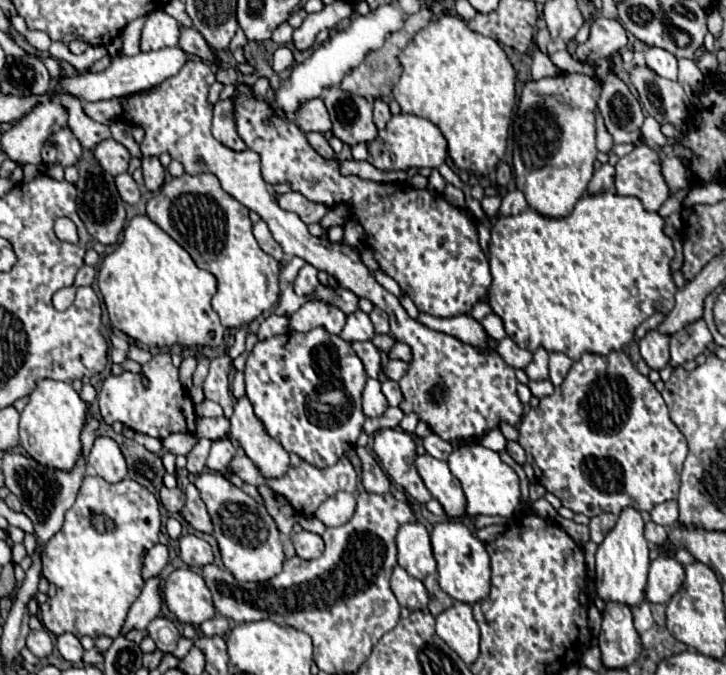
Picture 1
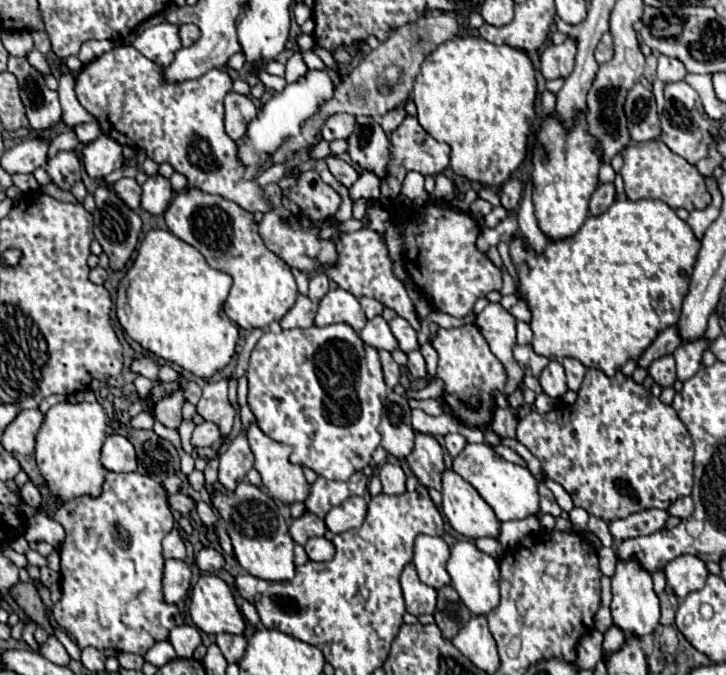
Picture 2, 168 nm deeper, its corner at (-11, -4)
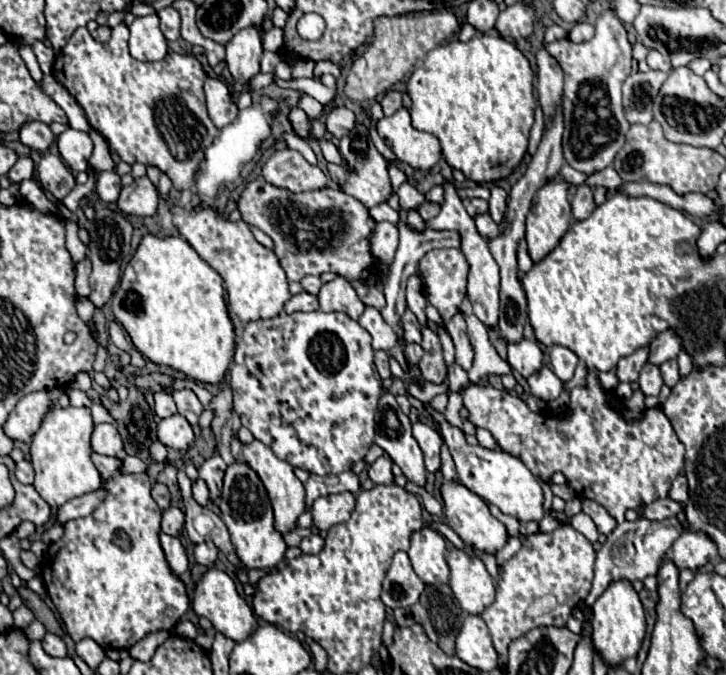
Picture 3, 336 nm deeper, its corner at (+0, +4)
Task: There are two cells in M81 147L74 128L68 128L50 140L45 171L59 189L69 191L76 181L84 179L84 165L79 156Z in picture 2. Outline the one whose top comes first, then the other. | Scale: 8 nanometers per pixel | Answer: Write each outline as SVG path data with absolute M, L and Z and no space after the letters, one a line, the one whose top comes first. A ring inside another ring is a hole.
M68 128L66 132L60 133L57 137L50 140L48 148L48 160L56 157L56 153L60 151L74 151L81 147L74 128Z
M60 151L46 162L45 171L59 189L69 191L76 181L84 179L84 165L79 151Z

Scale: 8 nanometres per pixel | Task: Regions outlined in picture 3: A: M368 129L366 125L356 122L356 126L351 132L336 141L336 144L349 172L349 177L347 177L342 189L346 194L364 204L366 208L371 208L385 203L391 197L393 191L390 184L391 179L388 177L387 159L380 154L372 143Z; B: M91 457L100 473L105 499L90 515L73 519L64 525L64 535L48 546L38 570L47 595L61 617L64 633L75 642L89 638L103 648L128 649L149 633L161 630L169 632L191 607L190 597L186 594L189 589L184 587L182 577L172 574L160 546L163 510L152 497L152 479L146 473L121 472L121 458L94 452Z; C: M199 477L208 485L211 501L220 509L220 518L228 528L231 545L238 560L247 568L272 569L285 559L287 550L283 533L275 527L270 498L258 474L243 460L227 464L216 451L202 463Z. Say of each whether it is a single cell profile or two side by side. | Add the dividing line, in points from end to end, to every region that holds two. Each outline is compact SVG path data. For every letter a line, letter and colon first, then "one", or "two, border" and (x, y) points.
A: one
B: one
C: two, border (229, 464), (225, 468), (221, 491), (215, 502)

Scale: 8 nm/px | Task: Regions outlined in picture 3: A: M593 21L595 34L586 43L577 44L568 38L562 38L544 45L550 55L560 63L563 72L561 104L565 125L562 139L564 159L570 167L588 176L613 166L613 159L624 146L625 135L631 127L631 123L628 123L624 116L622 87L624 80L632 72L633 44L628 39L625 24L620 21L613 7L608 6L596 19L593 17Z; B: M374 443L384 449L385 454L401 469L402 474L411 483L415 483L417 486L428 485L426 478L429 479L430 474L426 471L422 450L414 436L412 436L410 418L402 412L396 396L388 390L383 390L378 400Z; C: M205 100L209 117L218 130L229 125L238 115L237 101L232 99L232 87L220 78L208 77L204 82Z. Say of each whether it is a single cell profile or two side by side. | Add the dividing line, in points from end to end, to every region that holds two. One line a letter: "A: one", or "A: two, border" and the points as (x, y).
A: one
B: one
C: one

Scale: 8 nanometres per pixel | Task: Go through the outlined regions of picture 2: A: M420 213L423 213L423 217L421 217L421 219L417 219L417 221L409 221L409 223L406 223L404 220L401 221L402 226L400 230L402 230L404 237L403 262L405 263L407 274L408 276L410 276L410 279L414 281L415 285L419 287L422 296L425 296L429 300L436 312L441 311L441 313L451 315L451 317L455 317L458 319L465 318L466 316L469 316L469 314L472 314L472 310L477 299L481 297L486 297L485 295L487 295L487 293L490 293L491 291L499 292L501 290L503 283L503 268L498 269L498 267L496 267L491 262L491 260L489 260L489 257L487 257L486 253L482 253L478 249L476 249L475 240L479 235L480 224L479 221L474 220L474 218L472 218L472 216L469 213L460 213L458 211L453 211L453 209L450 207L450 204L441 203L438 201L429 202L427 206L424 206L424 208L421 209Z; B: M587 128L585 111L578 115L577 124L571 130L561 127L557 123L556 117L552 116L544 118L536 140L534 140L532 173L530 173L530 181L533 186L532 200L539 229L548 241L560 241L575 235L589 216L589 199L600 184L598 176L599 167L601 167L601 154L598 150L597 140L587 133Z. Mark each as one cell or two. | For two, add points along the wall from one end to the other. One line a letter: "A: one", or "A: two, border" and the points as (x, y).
A: one
B: one

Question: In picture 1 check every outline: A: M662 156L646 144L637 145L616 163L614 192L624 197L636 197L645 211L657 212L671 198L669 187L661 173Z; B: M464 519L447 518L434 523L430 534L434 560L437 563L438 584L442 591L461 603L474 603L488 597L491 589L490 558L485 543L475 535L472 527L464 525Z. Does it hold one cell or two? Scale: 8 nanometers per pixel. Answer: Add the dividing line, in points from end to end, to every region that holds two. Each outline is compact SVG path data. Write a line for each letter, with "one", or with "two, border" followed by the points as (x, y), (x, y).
A: one
B: one

